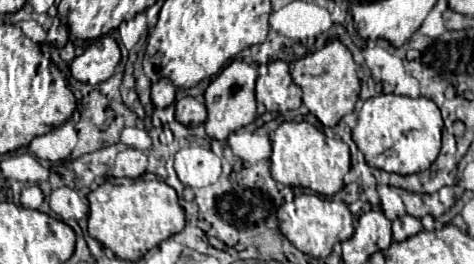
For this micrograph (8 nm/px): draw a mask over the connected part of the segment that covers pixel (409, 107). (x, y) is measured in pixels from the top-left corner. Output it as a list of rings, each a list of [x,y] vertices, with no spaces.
[[[394,93],[366,99],[358,115],[358,125],[352,129],[352,139],[364,153],[366,163],[370,167],[398,175],[426,171],[440,151],[440,135],[442,117],[432,99],[412,99]]]

